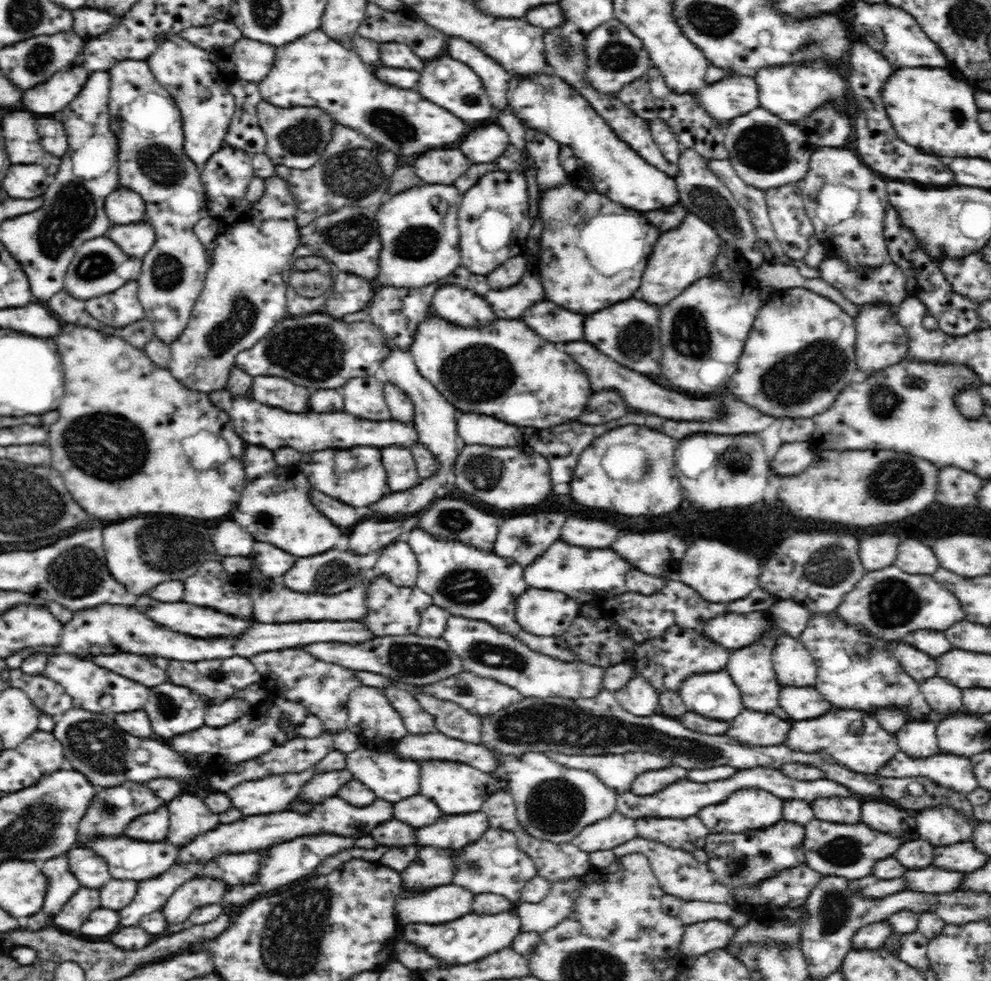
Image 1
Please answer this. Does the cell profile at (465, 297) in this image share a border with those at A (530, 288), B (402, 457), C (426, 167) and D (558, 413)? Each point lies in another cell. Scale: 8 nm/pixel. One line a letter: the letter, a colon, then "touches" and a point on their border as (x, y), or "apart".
A: touches (491, 307)
B: apart
C: apart
D: touches (464, 326)

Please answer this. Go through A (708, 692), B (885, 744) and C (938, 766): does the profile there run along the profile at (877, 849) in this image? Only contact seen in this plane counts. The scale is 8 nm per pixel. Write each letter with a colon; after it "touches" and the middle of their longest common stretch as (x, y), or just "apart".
A: apart
B: apart
C: apart

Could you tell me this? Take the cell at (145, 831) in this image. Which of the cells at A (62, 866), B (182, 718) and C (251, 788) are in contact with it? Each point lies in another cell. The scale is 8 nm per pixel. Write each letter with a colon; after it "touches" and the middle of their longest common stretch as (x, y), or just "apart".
A: apart
B: apart
C: apart

